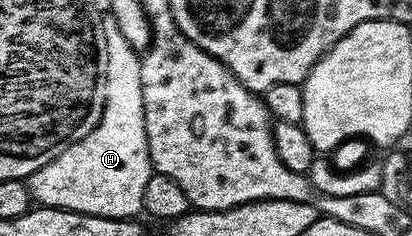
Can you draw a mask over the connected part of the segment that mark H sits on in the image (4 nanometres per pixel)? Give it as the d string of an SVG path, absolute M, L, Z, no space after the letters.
M107 16L102 24L105 32L105 104L101 120L89 136L64 148L52 162L33 172L26 183L39 206L131 220L143 209L145 184L149 184L153 173L145 136L145 108L141 104L140 55L122 36L117 20Z

